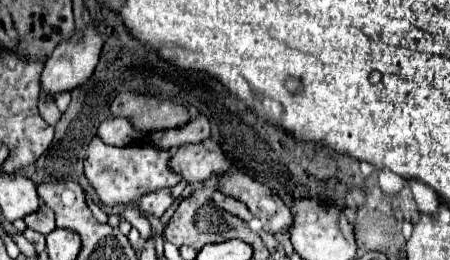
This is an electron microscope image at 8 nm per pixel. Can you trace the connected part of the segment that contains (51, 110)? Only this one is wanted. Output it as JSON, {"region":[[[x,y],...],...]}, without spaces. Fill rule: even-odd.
{"region":[[[50,102],[50,104],[40,104],[38,110],[40,110],[40,116],[42,116],[50,126],[54,126],[54,124],[60,120],[60,116],[62,116],[62,112],[58,110],[58,106],[56,106],[54,102]]]}

